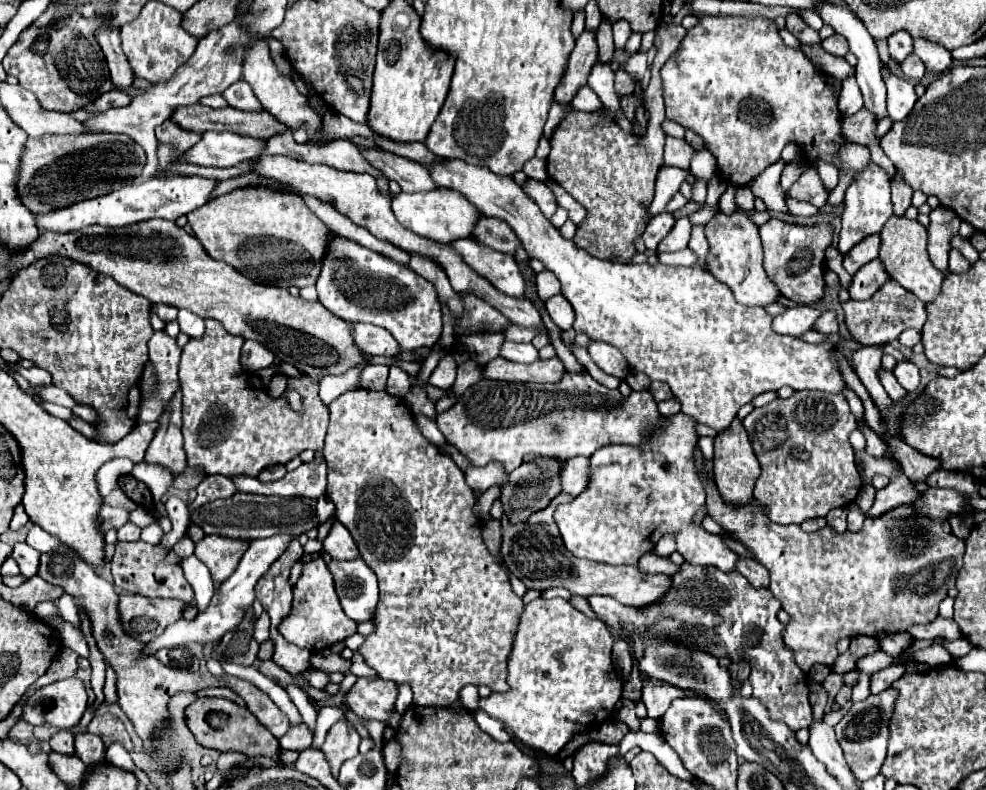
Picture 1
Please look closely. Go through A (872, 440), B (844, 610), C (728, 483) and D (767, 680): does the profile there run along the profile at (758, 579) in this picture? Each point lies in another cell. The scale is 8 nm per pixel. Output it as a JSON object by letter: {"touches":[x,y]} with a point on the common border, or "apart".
{"A":"apart","B":{"touches":[767,571]},"C":"apart","D":{"touches":[748,582]}}

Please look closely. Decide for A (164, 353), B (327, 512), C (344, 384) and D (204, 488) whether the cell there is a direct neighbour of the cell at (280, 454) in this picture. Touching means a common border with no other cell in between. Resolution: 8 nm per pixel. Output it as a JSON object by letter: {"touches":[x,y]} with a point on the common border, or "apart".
{"A":{"touches":[178,370]},"B":"apart","C":{"touches":[319,396]},"D":{"touches":[219,474]}}

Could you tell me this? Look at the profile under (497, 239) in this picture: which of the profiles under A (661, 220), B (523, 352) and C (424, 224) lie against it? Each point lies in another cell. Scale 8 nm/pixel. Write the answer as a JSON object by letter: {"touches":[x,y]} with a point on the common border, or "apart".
{"A":"apart","B":"apart","C":{"touches":[474,224]}}

